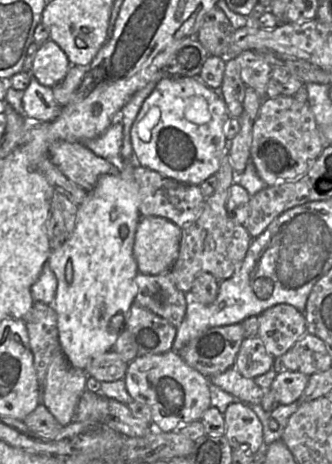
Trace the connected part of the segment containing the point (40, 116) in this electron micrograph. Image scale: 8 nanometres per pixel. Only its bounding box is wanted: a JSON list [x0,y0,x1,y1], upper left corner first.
[22,74,61,121]

